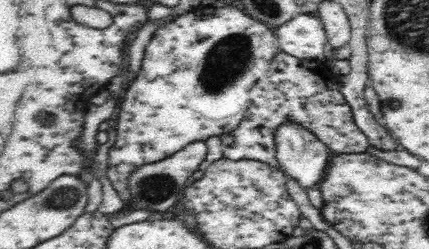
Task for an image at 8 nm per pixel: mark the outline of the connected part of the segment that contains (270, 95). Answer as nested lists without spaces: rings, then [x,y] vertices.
[[[279,51],[269,64],[269,71],[261,75],[250,91],[250,105],[245,111],[245,117],[241,123],[230,132],[233,136],[233,143],[224,147],[224,157],[237,161],[239,159],[255,159],[277,166],[280,169],[276,158],[276,129],[285,122],[295,122],[299,126],[309,130],[317,136],[330,151],[339,154],[363,153],[369,147],[367,136],[359,129],[353,119],[352,109],[345,96],[341,93],[337,84],[337,78],[331,71],[325,70],[323,61],[306,60],[293,57],[285,52]]]

